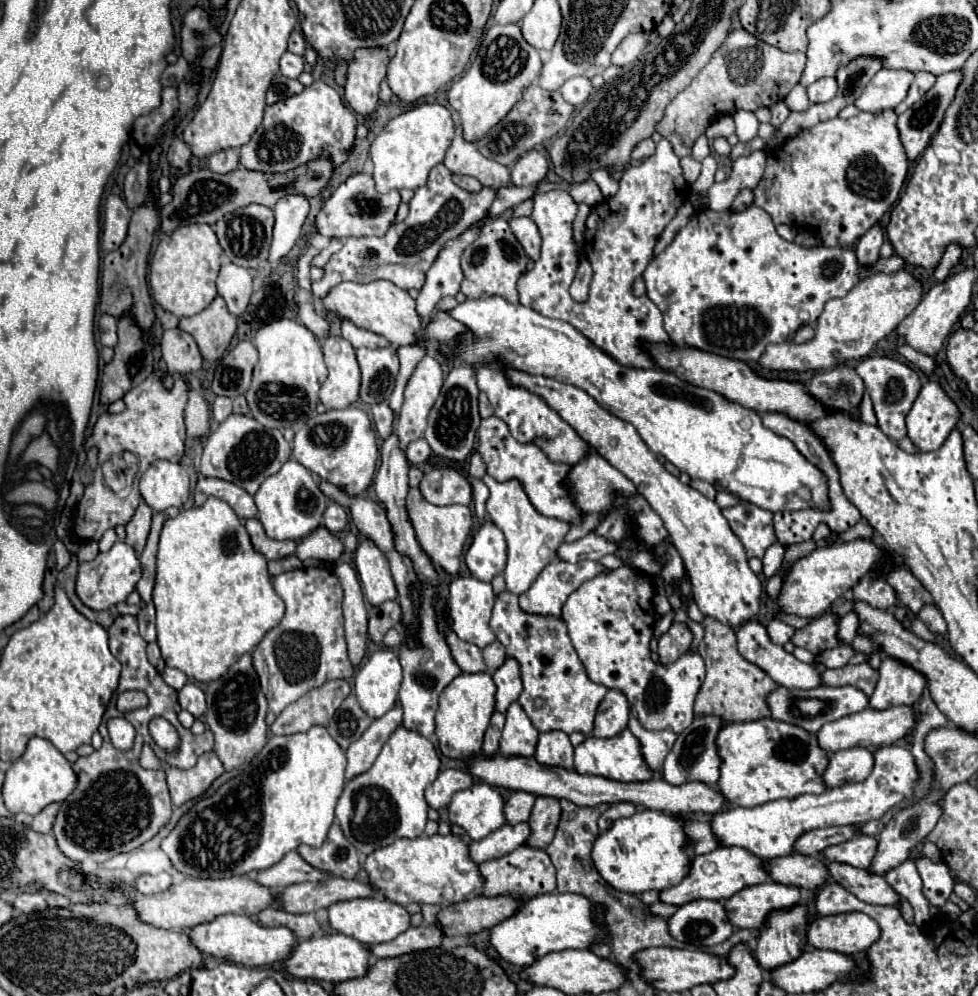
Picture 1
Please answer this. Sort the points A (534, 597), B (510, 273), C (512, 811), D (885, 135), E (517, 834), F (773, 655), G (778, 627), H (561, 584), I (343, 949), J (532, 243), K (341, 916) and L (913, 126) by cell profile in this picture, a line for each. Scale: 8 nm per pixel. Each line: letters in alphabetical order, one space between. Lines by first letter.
A H
B
C
D
E
F
G
I
J
K
L

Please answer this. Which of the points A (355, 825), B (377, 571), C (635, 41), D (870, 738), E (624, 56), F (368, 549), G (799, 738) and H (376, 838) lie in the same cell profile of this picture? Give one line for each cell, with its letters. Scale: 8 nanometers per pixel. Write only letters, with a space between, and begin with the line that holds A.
A H
B F
C E
D
G

